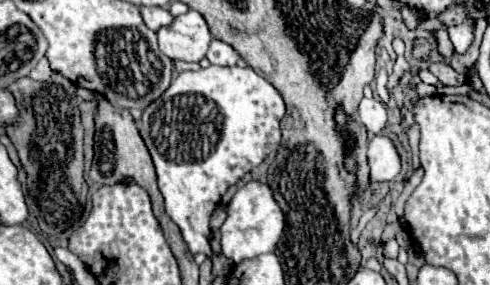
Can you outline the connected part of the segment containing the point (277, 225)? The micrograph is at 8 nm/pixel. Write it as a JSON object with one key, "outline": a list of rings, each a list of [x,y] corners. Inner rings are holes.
{"outline":[[[250,180],[232,196],[226,206],[226,220],[220,228],[222,234],[222,254],[232,262],[242,262],[246,258],[256,258],[266,252],[274,252],[276,244],[284,232],[284,214],[272,196],[266,182]]]}

